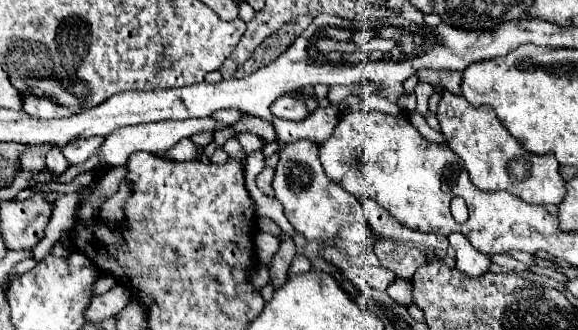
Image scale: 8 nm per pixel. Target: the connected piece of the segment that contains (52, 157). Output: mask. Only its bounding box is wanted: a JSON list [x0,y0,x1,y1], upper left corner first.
[47,145,69,173]

